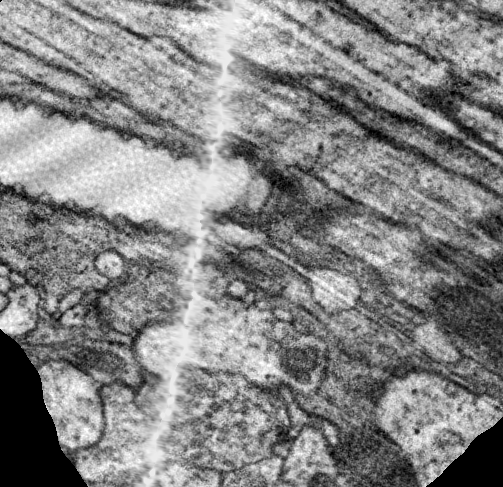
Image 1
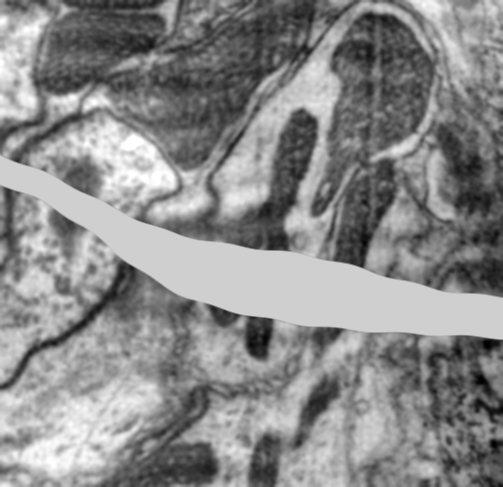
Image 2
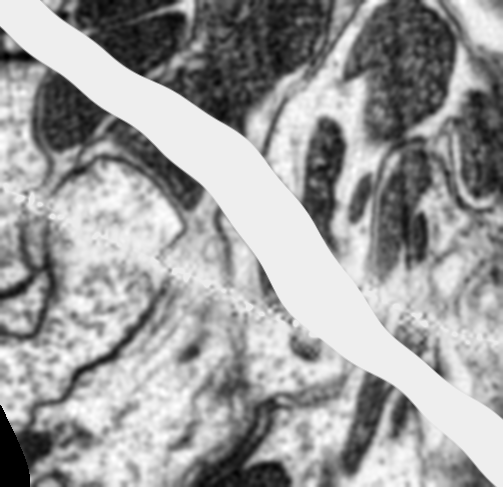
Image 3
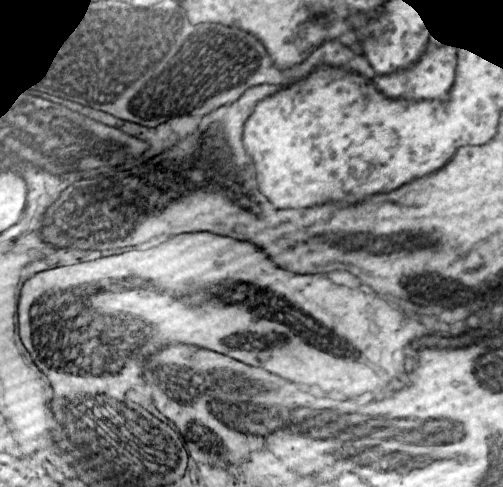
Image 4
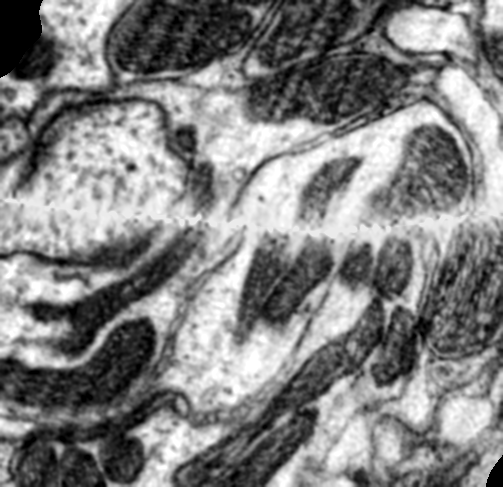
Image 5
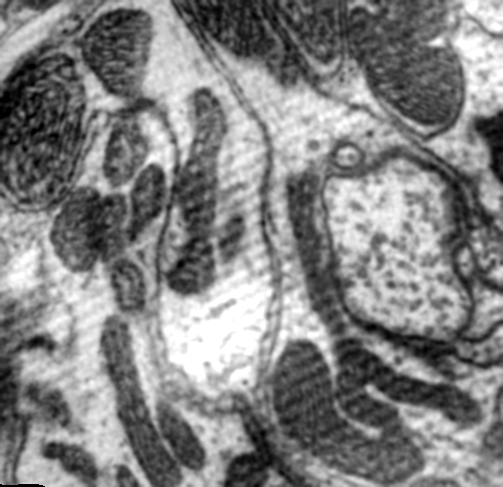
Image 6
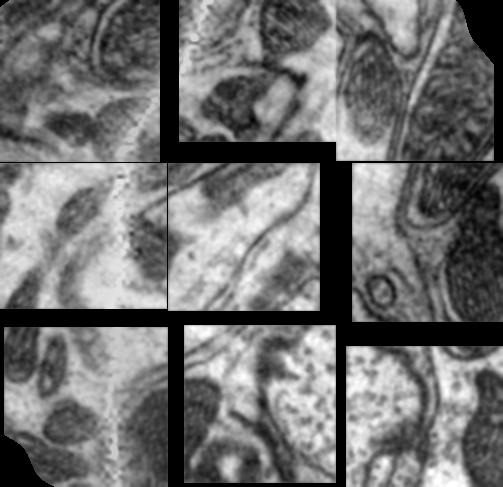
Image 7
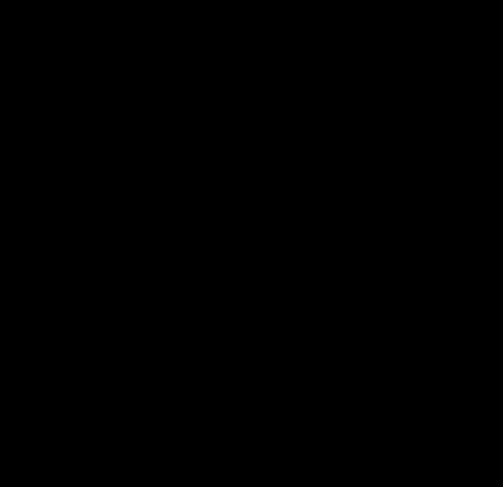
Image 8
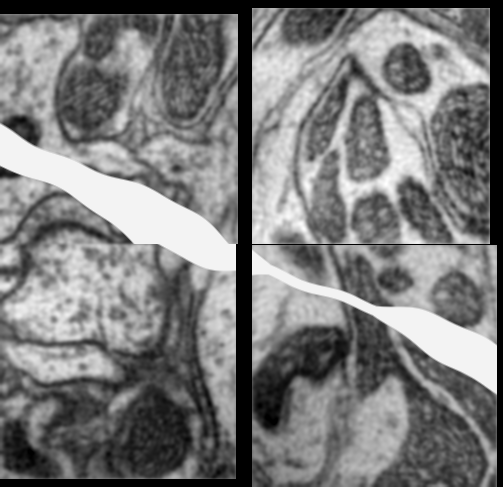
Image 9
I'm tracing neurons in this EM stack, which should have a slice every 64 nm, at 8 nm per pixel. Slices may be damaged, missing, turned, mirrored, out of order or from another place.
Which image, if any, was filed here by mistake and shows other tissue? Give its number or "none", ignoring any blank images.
1

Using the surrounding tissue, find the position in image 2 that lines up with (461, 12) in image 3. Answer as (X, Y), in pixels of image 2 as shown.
(444, 45)

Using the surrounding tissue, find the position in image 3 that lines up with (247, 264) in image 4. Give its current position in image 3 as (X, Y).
(288, 173)

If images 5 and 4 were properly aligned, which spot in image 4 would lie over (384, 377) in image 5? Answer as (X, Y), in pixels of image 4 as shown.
(240, 463)

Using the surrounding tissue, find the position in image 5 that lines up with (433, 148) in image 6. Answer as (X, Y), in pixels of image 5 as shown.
(115, 89)

